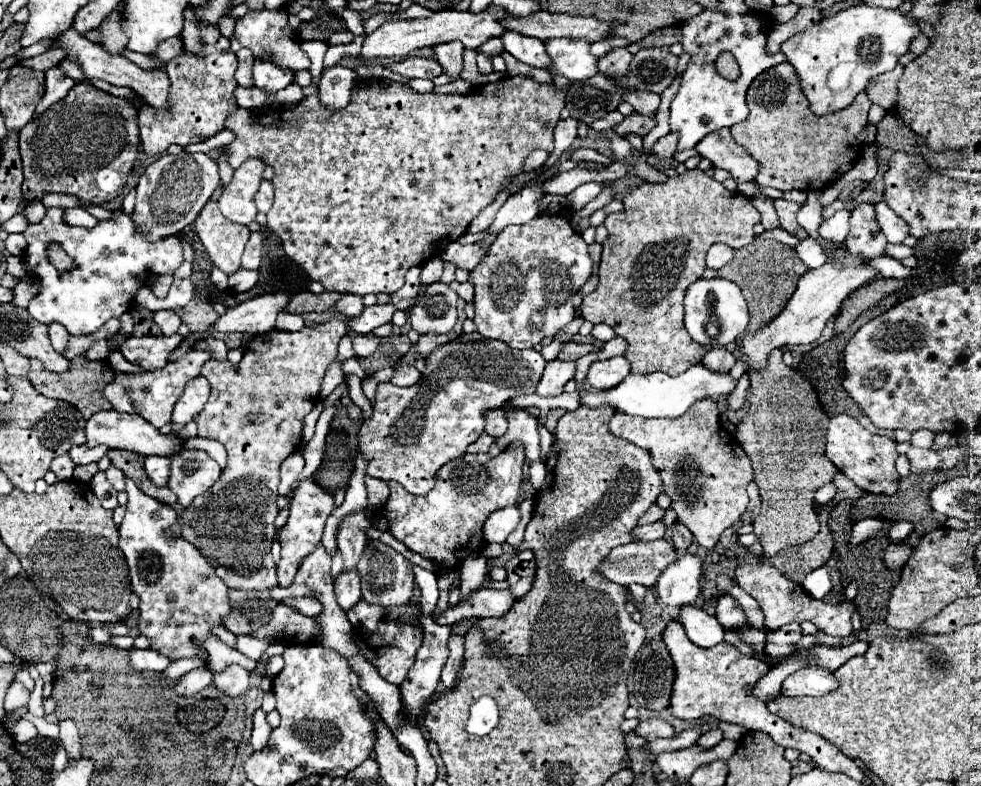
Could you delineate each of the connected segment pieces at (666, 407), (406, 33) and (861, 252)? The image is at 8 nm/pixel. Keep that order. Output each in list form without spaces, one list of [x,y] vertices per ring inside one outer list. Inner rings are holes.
[[[703,363],[693,365],[685,373],[671,377],[665,373],[629,373],[621,385],[615,385],[607,391],[589,391],[579,397],[579,405],[585,407],[601,407],[609,405],[615,411],[621,409],[621,413],[629,415],[641,415],[641,417],[681,417],[695,401],[707,399],[707,397],[721,397],[733,393],[737,387],[737,381],[731,377],[731,373],[713,373],[711,369],[705,369]]]
[[[489,5],[485,11],[473,15],[469,11],[439,11],[435,17],[429,19],[407,19],[407,21],[395,21],[395,23],[383,23],[377,31],[365,37],[363,49],[359,53],[359,59],[375,59],[375,57],[405,57],[413,53],[415,49],[427,47],[427,45],[439,45],[447,41],[461,41],[465,49],[477,49],[481,43],[485,43],[491,37],[499,37],[505,27],[499,23],[499,19],[505,15],[503,9]]]
[[[863,203],[851,211],[851,231],[845,239],[845,249],[861,257],[863,261],[871,261],[885,253],[885,235],[875,219],[875,209],[871,203]]]

